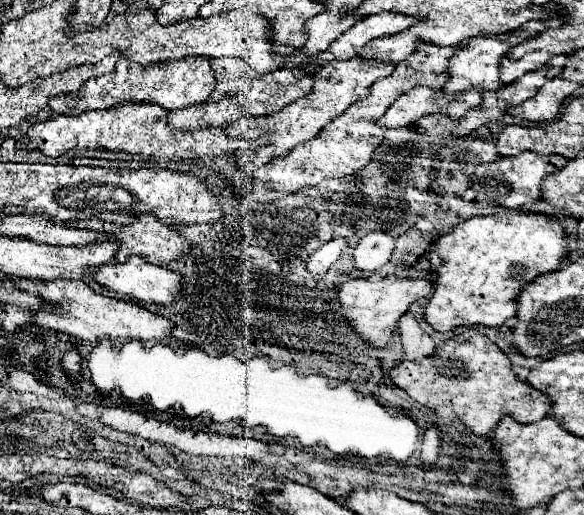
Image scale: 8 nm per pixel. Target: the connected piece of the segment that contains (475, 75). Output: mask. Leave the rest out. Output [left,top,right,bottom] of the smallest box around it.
[442,32,530,94]

